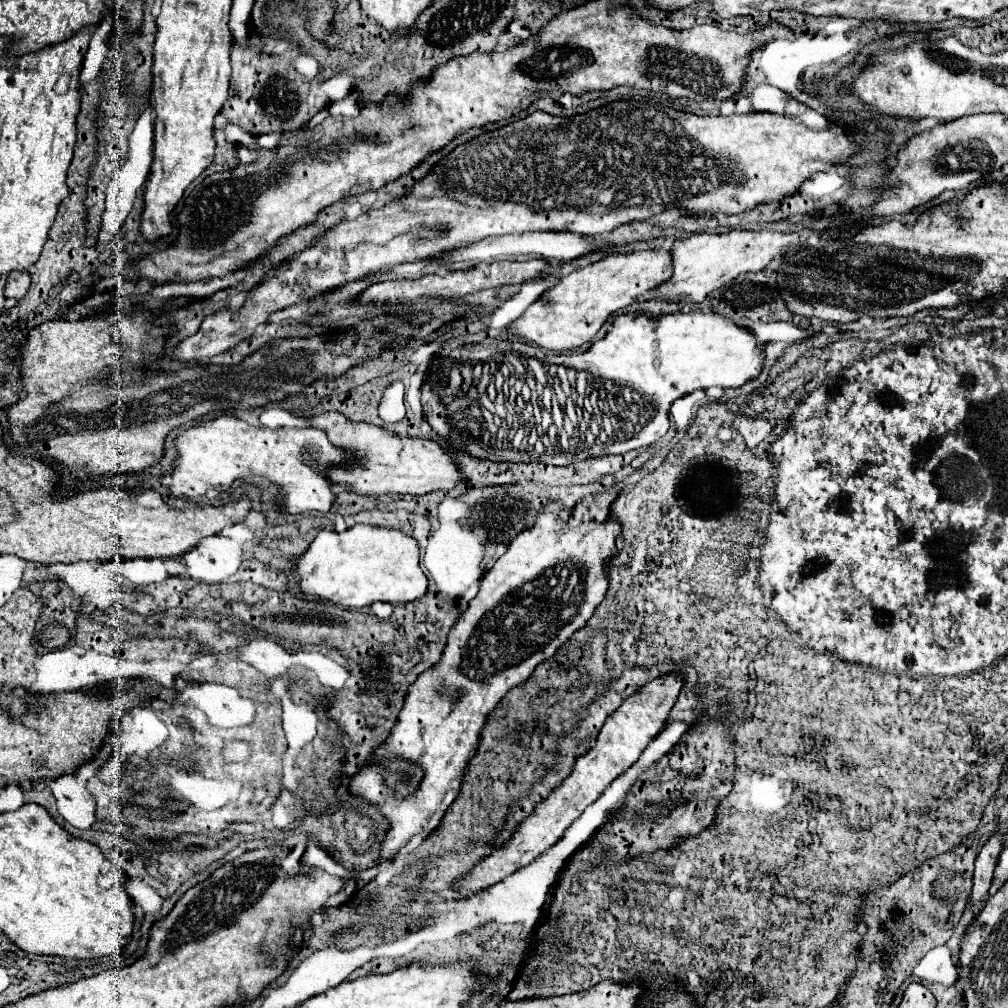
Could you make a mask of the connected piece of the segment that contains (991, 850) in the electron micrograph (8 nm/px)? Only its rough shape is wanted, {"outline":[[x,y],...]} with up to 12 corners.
{"outline":[[993,836],[977,854],[971,906],[989,892],[1003,844]]}

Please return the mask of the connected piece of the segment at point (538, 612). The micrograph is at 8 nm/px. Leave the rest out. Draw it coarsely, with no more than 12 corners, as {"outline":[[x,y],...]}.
{"outline":[[547,502],[483,576],[351,792],[391,820],[379,862],[425,830],[487,714],[609,586],[615,518]]}

